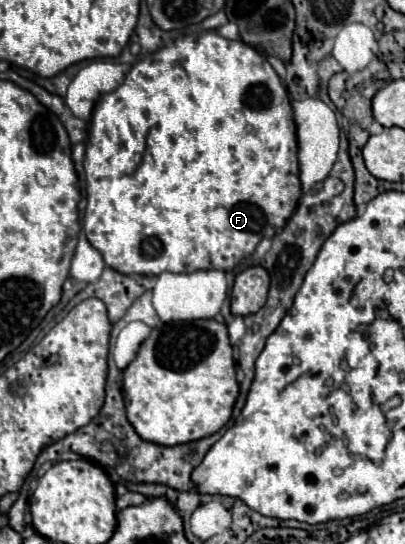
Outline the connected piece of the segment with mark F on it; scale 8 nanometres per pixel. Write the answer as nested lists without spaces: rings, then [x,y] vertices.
[[[204,33],[200,37],[184,37],[174,41],[170,47],[150,53],[130,67],[126,79],[114,91],[102,95],[96,101],[90,133],[86,141],[86,213],[84,213],[84,235],[94,249],[100,251],[104,263],[118,273],[124,275],[160,275],[164,271],[170,273],[186,273],[186,271],[202,271],[202,269],[218,269],[232,271],[244,257],[250,257],[262,235],[272,239],[282,225],[290,219],[296,209],[296,201],[300,199],[300,181],[298,181],[298,149],[294,135],[294,111],[290,107],[290,97],[272,69],[272,65],[258,55],[256,49],[246,45],[244,41],[230,41],[220,37],[218,33]]]

